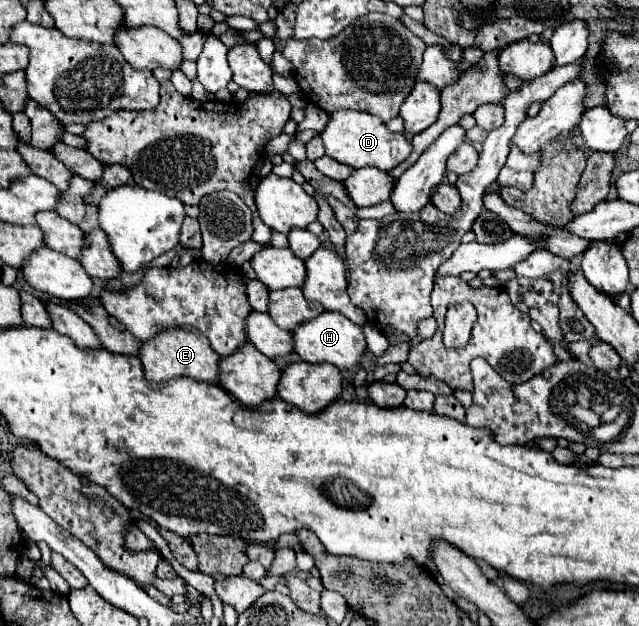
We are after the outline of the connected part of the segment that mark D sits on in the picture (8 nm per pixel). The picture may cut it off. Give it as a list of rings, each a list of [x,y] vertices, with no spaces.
[[[341,109],[331,113],[331,119],[325,131],[321,133],[321,139],[325,143],[325,155],[353,169],[373,165],[381,171],[391,171],[399,163],[403,163],[413,151],[411,141],[403,133],[391,133],[381,119],[375,119],[375,115],[363,111],[351,111],[351,109]]]

